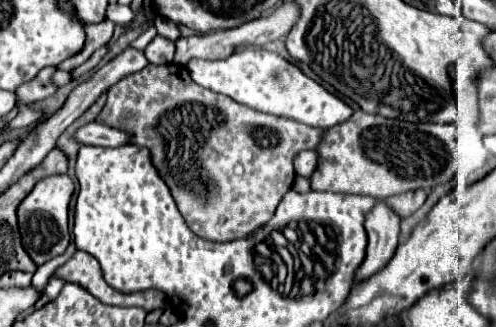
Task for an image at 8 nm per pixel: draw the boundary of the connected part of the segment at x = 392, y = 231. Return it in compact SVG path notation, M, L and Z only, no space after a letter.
M377 200L377 204L369 210L369 216L365 218L369 244L367 256L357 270L357 282L373 276L389 262L399 244L399 220L401 218L383 200Z

